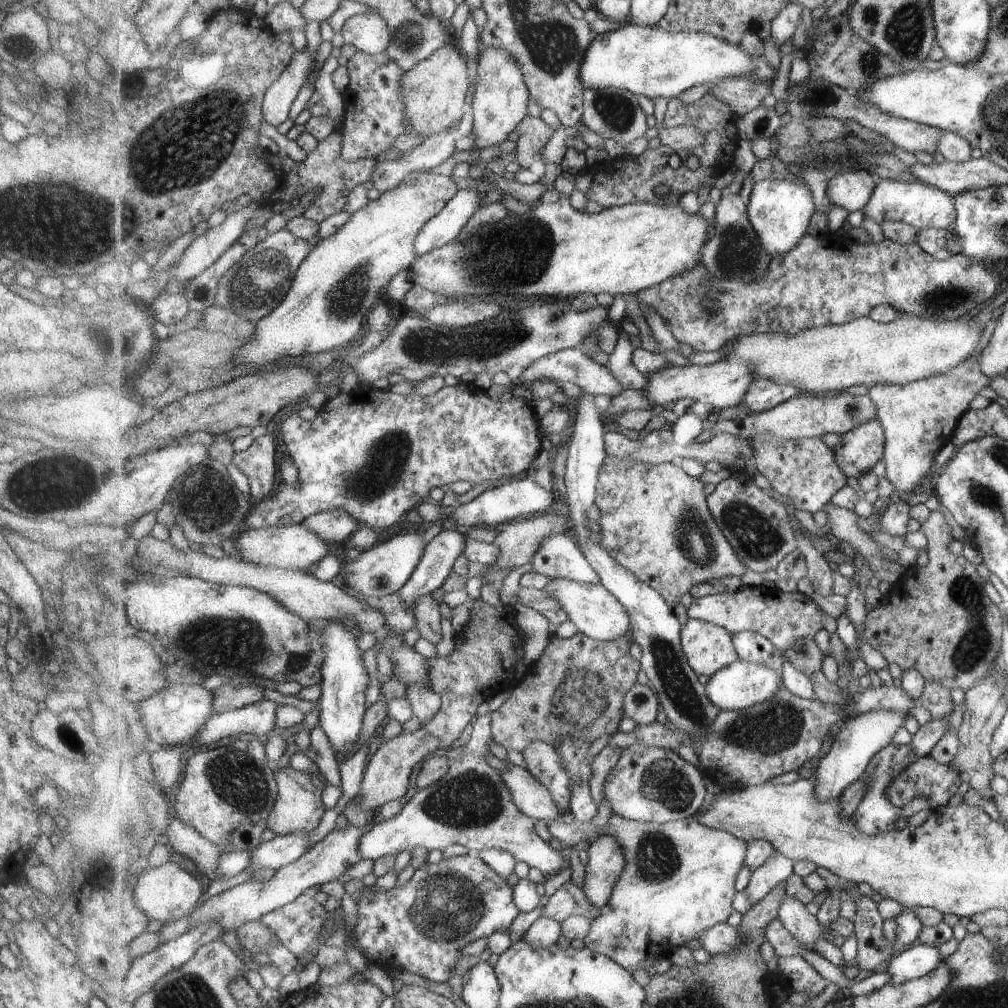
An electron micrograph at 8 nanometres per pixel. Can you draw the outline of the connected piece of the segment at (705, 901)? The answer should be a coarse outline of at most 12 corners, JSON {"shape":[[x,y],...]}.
{"shape":[[612,812],[629,862],[581,945],[632,973],[734,915],[747,841]]}

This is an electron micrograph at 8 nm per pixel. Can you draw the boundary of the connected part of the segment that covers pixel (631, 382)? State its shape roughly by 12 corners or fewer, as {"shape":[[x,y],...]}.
{"shape":[[618,333],[605,366],[626,390],[645,391],[650,378],[632,362],[637,339]]}

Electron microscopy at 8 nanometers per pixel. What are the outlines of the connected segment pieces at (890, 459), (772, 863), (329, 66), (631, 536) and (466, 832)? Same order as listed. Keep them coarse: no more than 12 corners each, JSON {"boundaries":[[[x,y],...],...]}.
{"boundaries":[[[977,358],[869,388],[886,479],[907,501],[992,386]],[[777,852],[752,872],[745,891],[761,902],[794,874],[796,863]],[[330,55],[315,83],[319,103],[339,127],[346,114],[344,94],[333,82],[339,68]],[[609,454],[600,544],[671,607],[748,571],[703,480]],[[477,718],[438,784],[364,834],[363,859],[459,844],[548,877],[571,858],[487,762]]]}

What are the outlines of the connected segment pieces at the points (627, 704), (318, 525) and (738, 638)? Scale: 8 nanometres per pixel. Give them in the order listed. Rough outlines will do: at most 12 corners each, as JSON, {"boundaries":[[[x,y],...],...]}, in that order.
{"boundaries":[[[637,684],[624,712],[639,727],[657,723],[661,711],[651,687]],[[344,509],[303,523],[329,543],[346,546],[360,527]],[[754,631],[733,636],[740,659],[779,672],[785,658],[771,640]]]}

